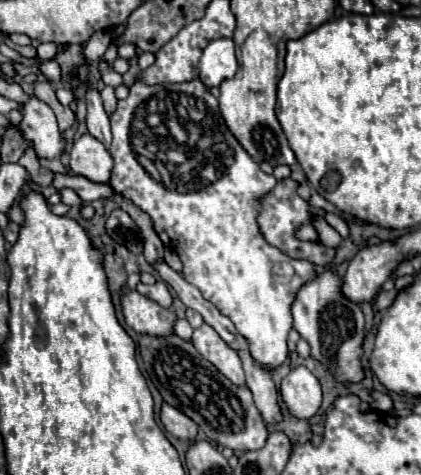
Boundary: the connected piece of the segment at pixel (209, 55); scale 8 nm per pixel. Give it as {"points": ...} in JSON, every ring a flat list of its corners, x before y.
{"points":[[230,38,212,40,198,62,198,74,206,88,220,86,222,80,232,78,238,70,238,62,234,56,234,42]]}

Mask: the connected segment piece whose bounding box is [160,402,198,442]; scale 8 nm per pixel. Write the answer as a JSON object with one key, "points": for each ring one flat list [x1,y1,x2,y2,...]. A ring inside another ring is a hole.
{"points":[[166,402,160,408,160,420,172,436,176,436,180,440,188,440,188,442,192,442,196,438,198,426,194,424,194,420,190,420,184,412,180,412,178,408,174,408]]}

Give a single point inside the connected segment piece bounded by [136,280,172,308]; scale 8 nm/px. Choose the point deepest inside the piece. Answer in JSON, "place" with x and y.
{"place":[159,292]}

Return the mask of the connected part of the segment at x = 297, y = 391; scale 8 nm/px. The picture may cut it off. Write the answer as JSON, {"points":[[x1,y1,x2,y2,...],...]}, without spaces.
{"points":[[304,366,290,370,290,374,280,384,280,394,288,412,298,420,312,418,322,404,320,382]]}

